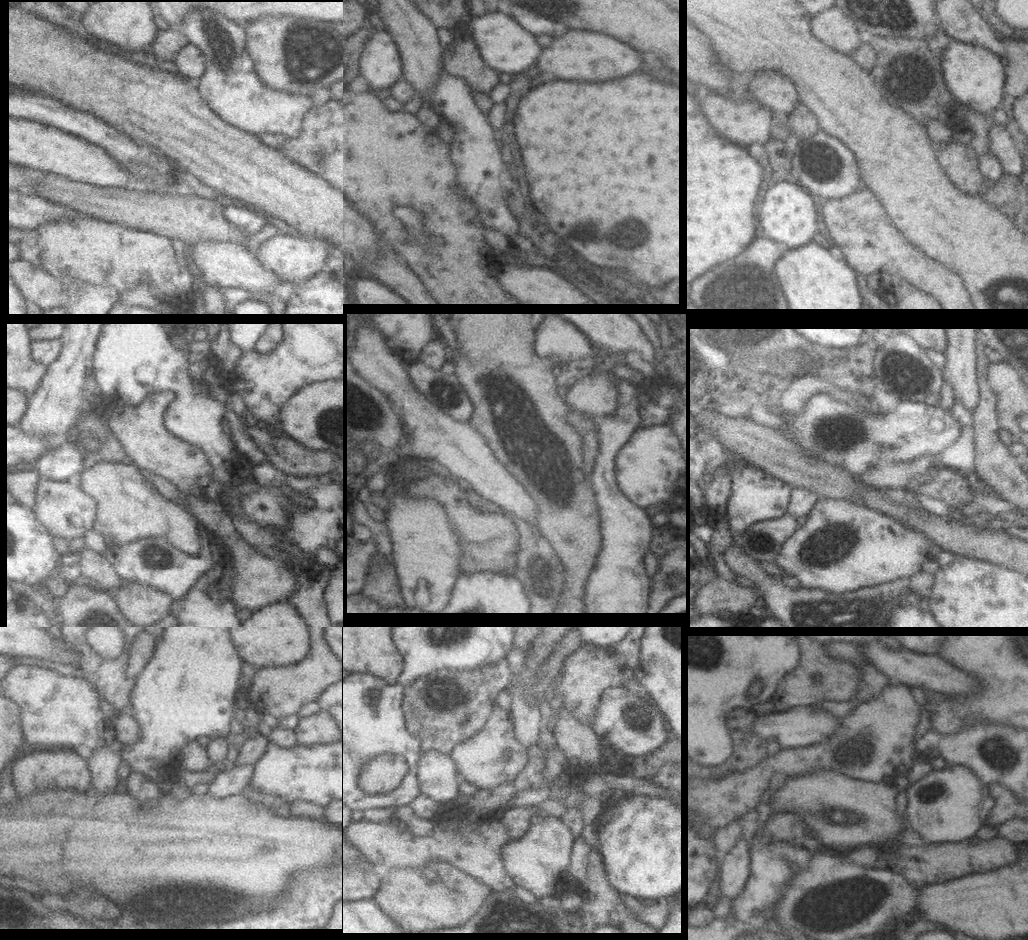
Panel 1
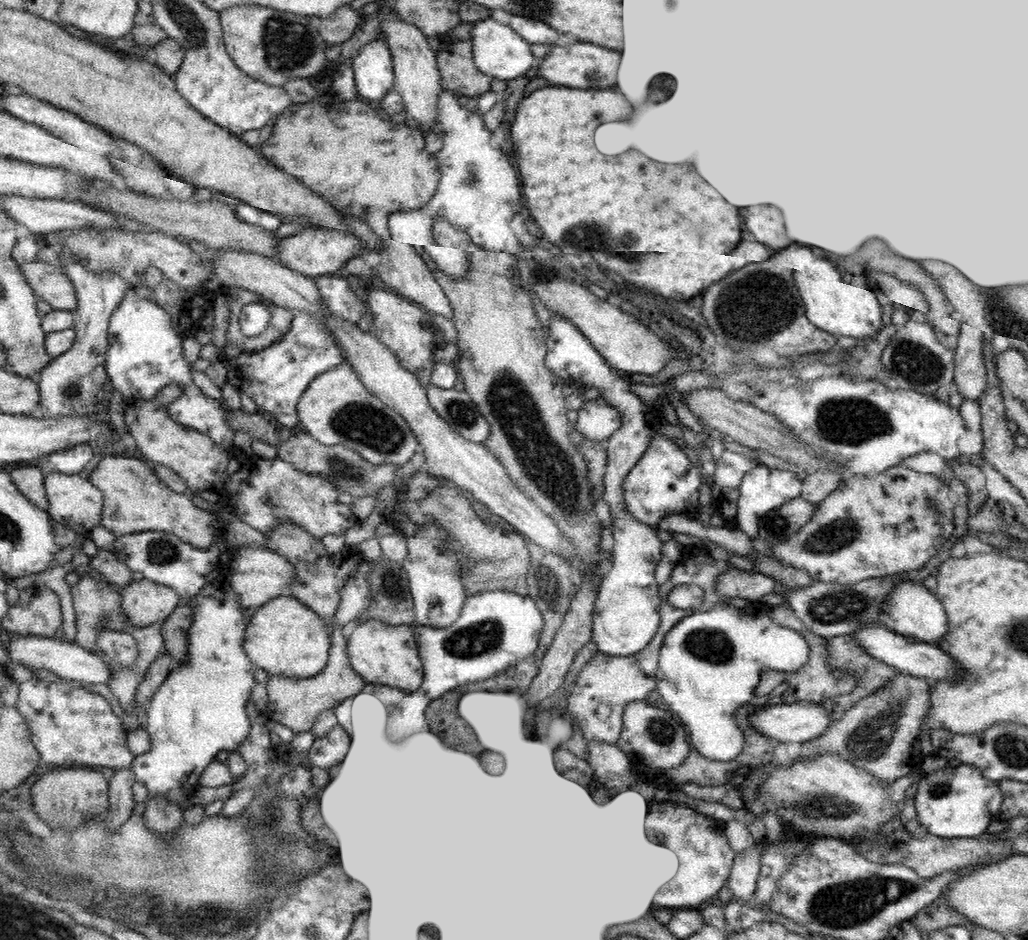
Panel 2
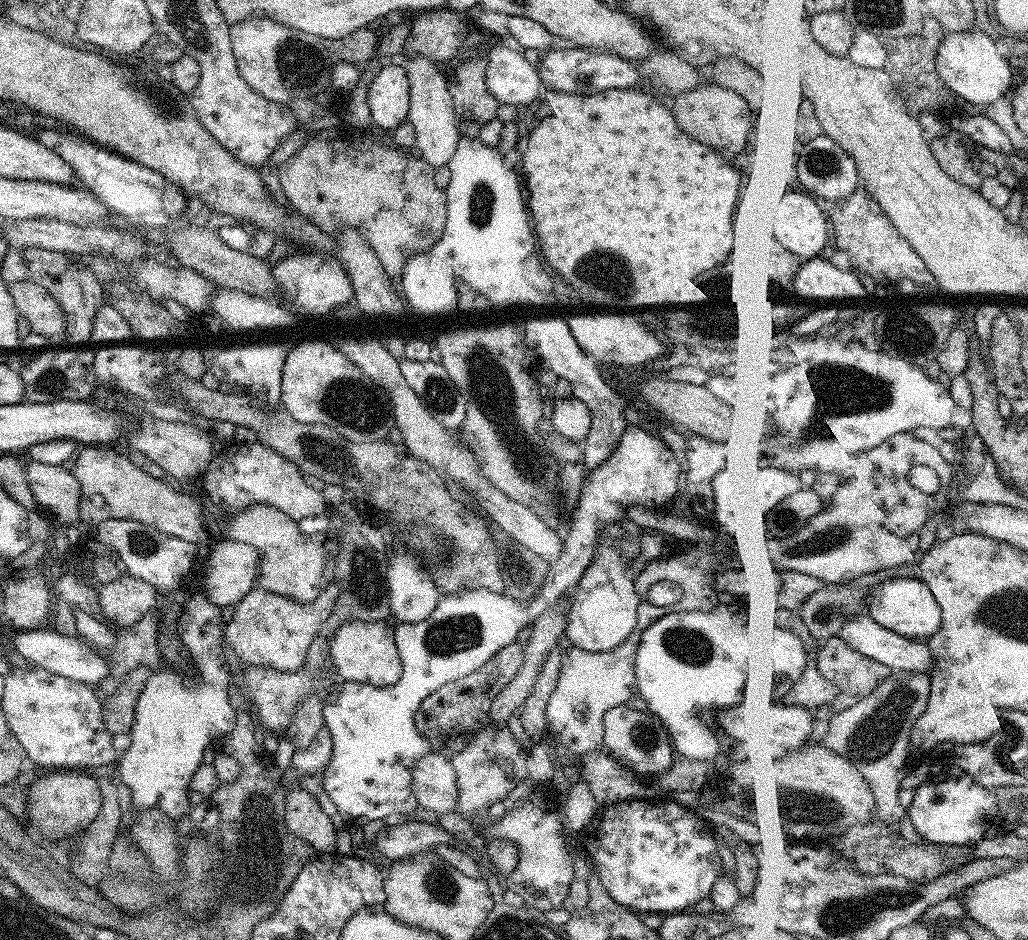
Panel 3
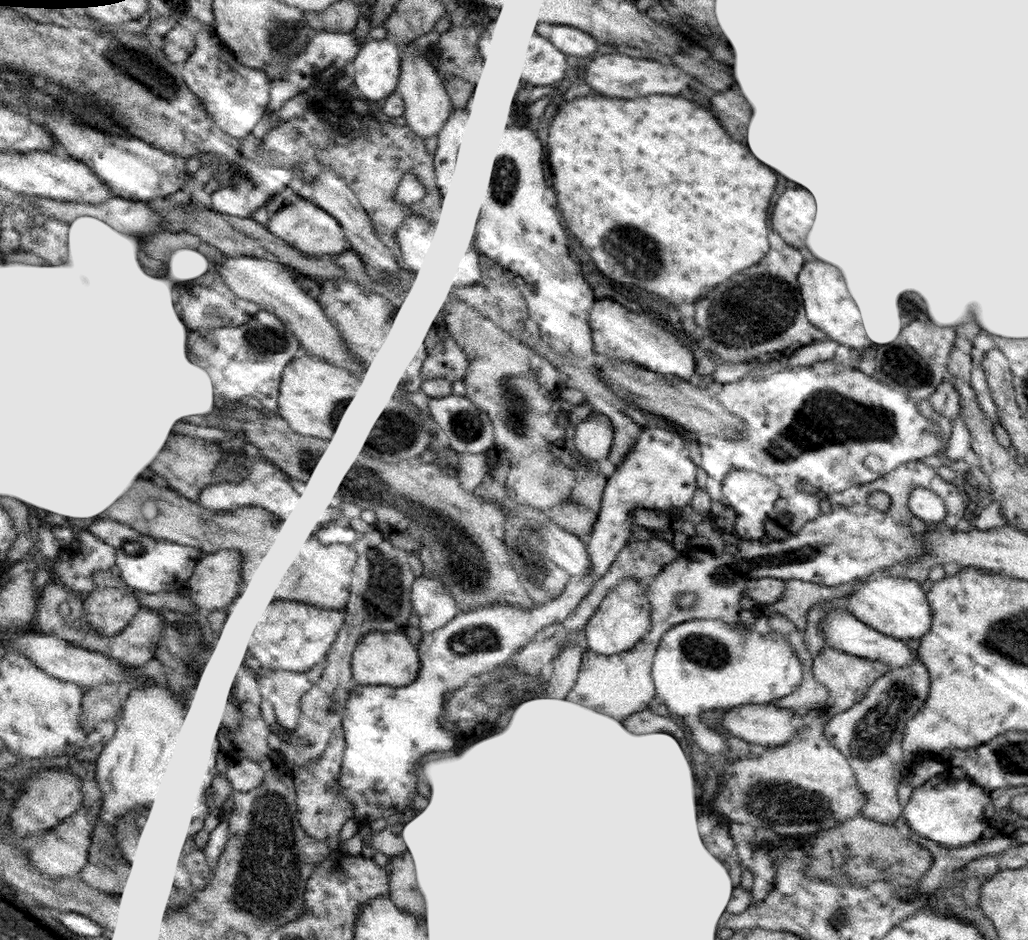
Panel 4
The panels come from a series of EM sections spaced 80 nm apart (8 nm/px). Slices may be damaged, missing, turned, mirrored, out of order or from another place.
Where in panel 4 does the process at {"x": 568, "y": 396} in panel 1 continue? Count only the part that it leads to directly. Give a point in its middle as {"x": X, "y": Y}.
{"x": 593, "y": 436}

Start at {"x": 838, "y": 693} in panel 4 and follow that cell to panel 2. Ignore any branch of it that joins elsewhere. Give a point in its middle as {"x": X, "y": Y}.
{"x": 871, "y": 676}

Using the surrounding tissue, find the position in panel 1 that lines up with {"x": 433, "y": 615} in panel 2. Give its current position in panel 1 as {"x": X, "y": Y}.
{"x": 422, "y": 597}

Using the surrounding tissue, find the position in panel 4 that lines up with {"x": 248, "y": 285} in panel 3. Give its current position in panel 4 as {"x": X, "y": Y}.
{"x": 237, "y": 243}

